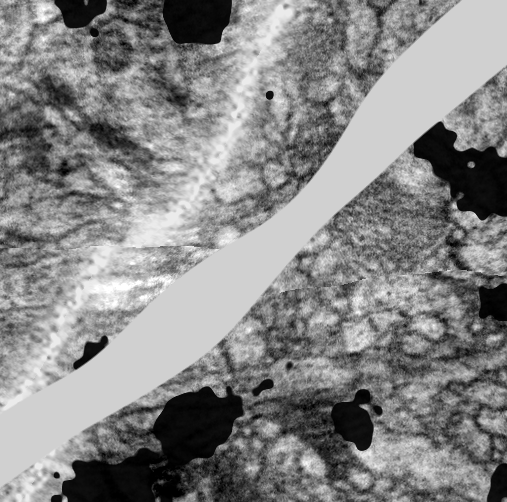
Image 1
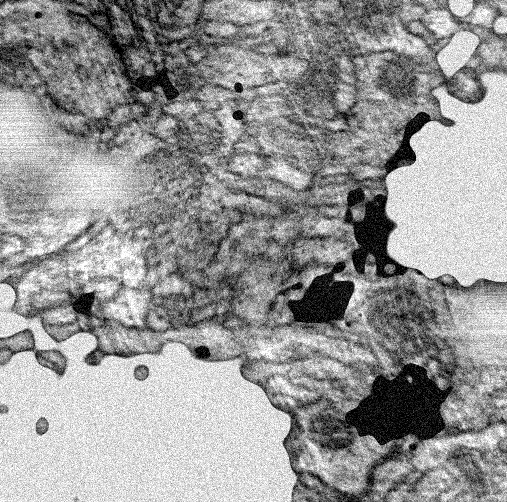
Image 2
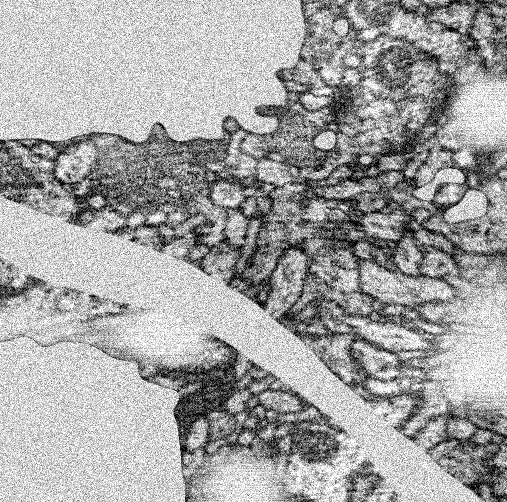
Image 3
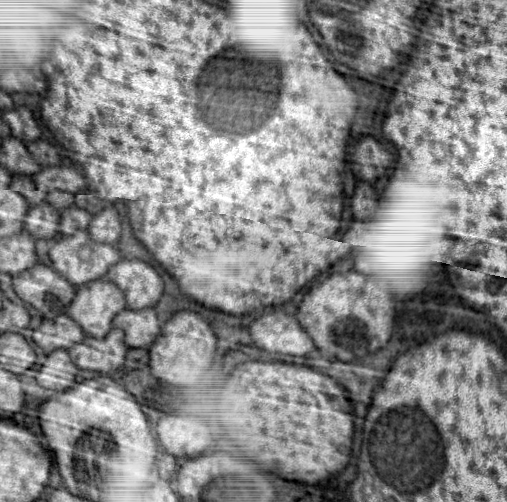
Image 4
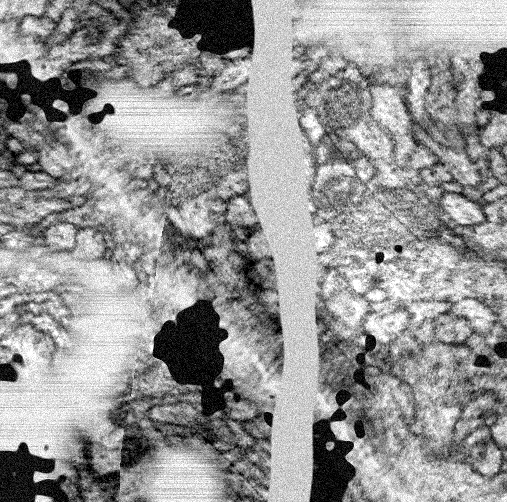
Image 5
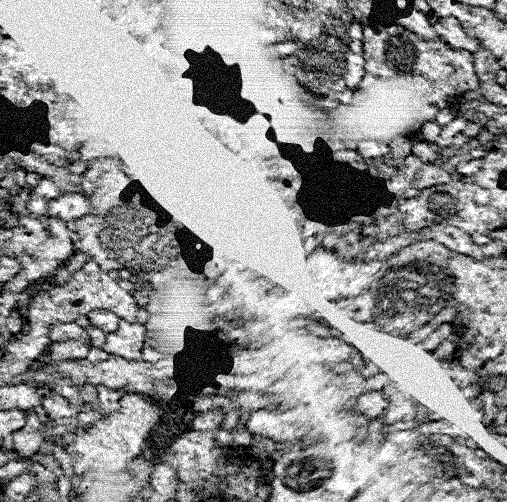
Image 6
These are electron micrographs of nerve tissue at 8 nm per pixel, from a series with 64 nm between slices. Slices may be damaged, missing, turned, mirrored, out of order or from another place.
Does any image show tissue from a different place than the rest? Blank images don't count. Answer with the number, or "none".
4

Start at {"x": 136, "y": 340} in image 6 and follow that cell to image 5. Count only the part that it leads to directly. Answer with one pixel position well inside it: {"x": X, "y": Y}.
{"x": 387, "y": 327}

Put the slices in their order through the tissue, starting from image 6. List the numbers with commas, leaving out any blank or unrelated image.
6, 2, 1, 3, 5

